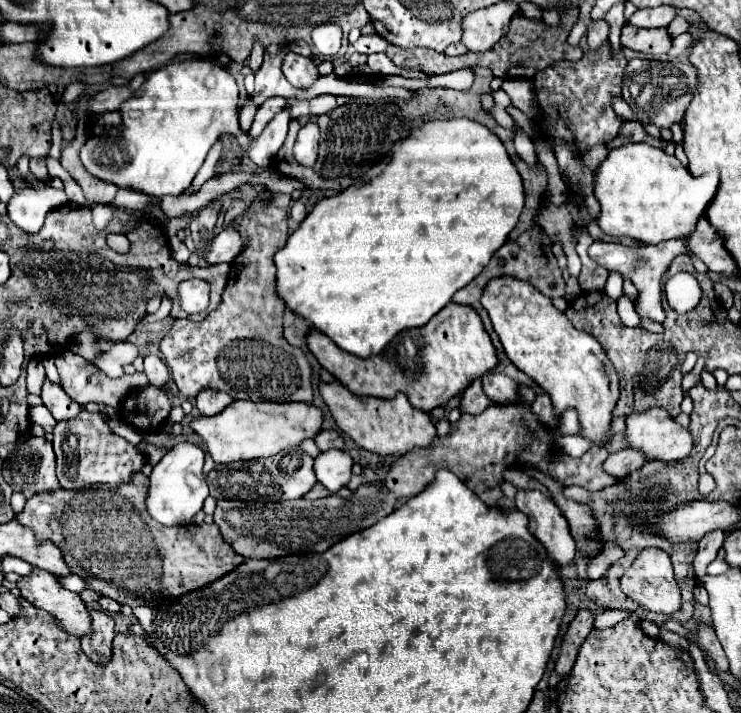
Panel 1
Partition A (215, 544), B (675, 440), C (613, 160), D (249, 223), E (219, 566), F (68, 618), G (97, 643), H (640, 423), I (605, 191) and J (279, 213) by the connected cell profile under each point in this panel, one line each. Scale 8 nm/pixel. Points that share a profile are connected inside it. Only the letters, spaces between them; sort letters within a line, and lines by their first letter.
A E
B H
C I
D J
F
G

